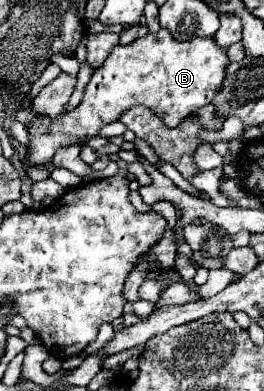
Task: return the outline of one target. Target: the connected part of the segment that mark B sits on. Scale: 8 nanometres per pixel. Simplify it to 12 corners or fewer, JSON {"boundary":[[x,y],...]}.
{"boundary":[[165,28],[115,46],[75,110],[29,126],[29,162],[143,104],[169,128],[213,102],[227,48]]}

